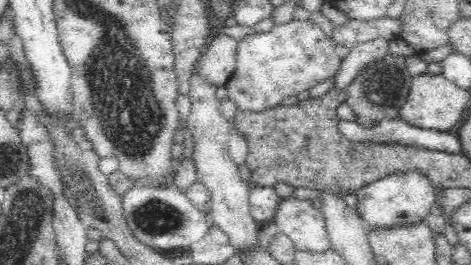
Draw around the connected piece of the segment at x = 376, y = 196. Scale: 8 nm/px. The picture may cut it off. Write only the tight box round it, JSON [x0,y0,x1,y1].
[354,170,436,230]

